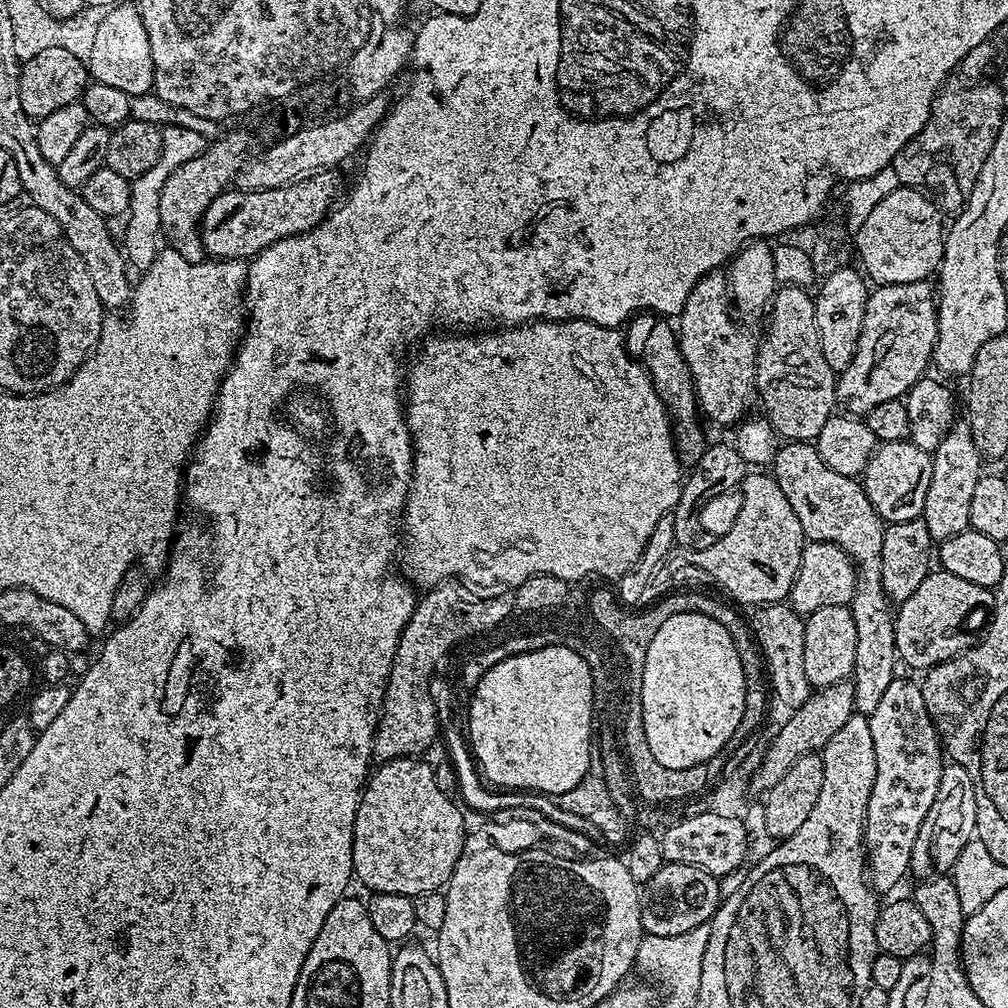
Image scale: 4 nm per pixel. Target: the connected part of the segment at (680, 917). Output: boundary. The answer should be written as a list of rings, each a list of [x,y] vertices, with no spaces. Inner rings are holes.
[[[666,862],[648,882],[643,883],[640,917],[647,935],[674,937],[696,926],[708,924],[721,903],[722,884],[717,877],[700,867]]]

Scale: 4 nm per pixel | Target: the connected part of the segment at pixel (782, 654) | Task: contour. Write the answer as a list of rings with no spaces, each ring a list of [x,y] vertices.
[[[791,603],[766,604],[755,609],[750,616],[752,634],[760,645],[760,653],[764,655],[766,675],[774,689],[774,696],[785,700],[789,709],[795,710],[806,702],[809,693],[804,690],[808,679],[804,673],[804,647],[806,646],[805,617],[795,612]]]

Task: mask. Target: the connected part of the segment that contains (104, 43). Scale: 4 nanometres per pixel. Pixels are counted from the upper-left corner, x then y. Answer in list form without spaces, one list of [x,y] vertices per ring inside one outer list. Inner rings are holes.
[[[118,2],[112,9],[107,9],[104,21],[98,27],[92,52],[86,59],[86,67],[95,83],[122,90],[129,98],[153,89],[153,52],[139,7],[135,3]]]

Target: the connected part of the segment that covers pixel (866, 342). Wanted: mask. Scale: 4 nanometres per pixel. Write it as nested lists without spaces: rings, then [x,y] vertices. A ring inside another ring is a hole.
[[[928,280],[905,284],[881,284],[868,293],[862,320],[862,334],[850,366],[836,378],[836,399],[839,407],[848,414],[866,414],[881,402],[907,397],[909,390],[922,379],[932,364],[932,351],[936,345],[937,297]]]

